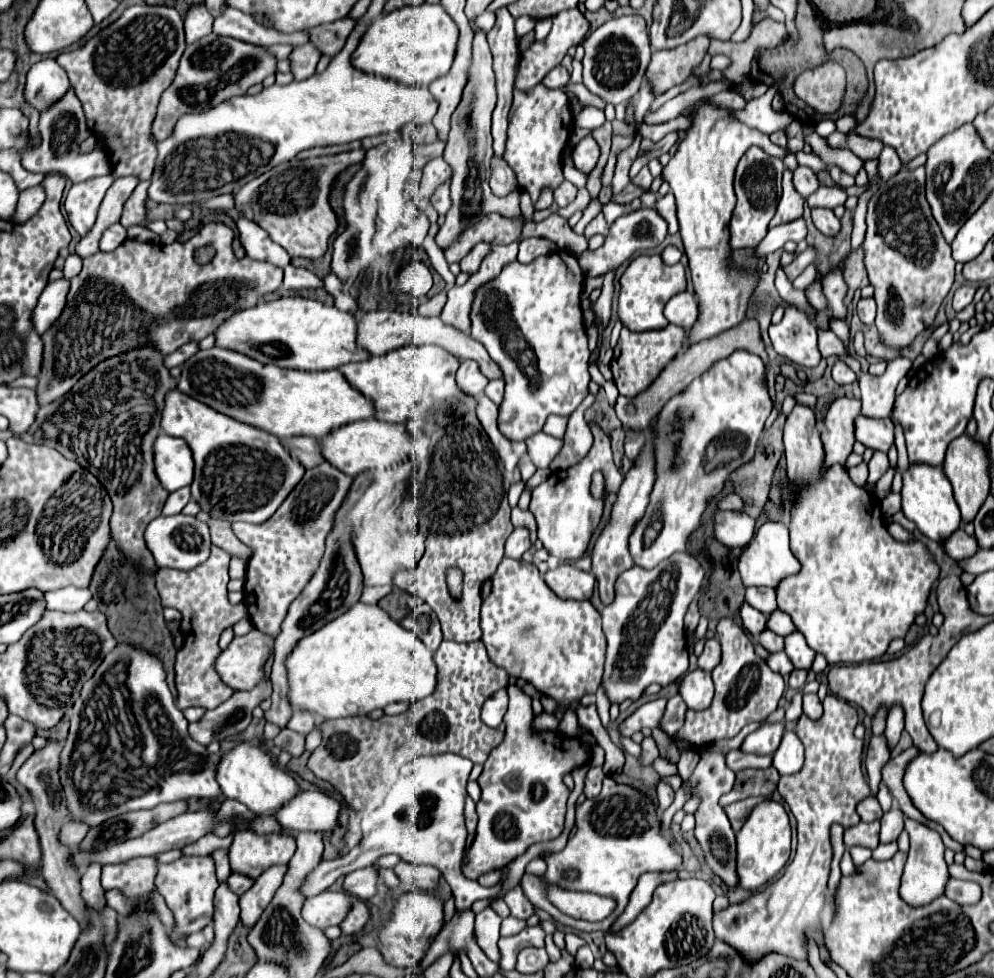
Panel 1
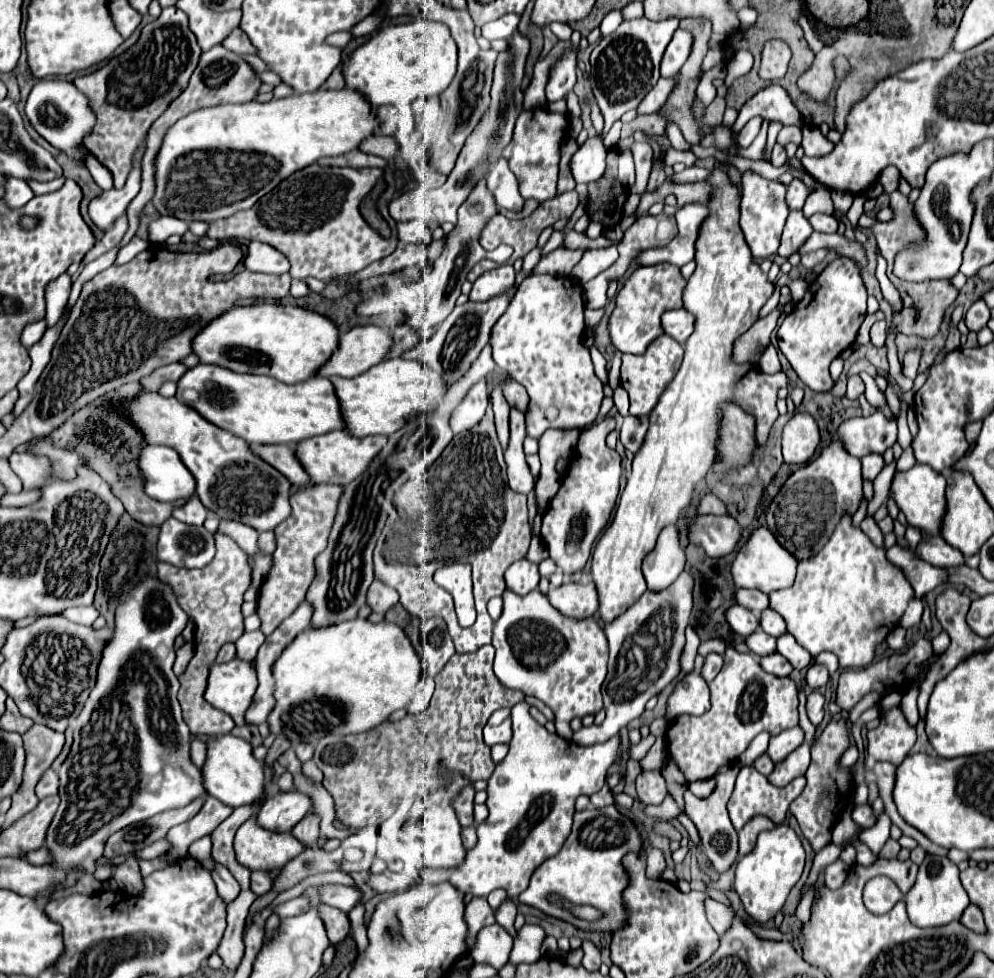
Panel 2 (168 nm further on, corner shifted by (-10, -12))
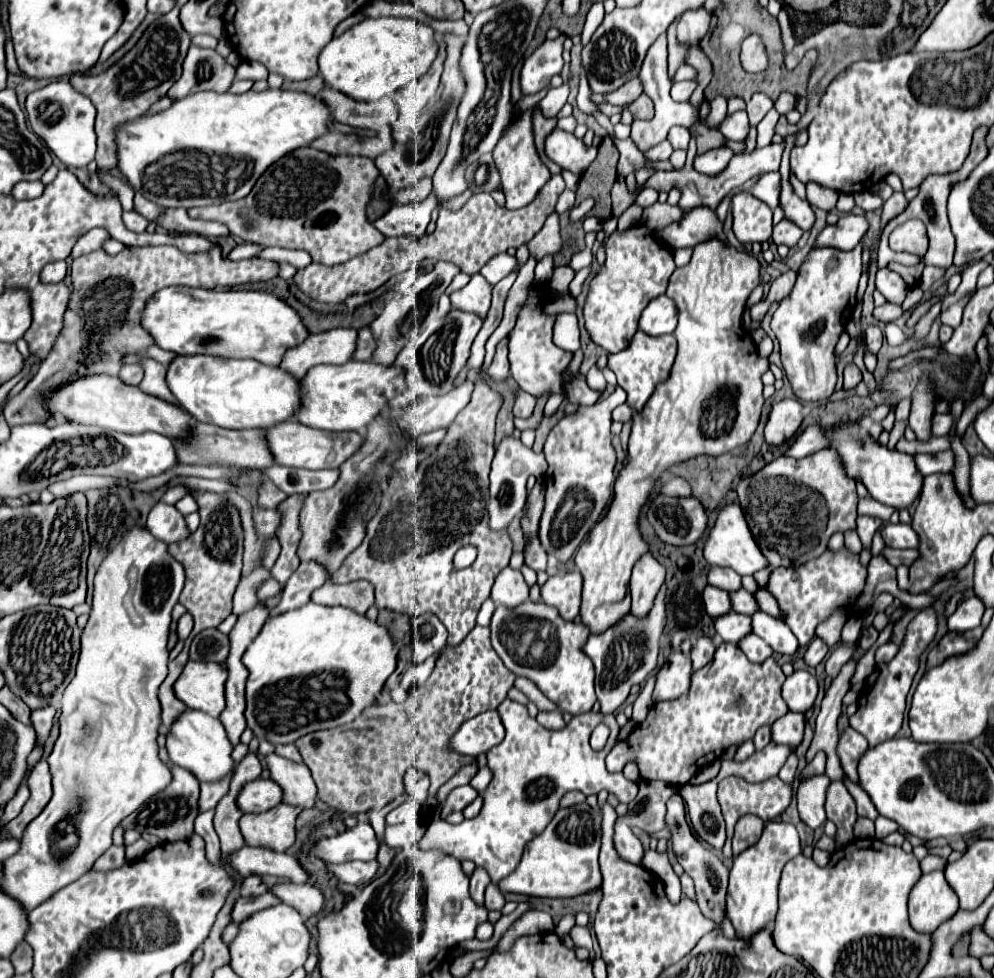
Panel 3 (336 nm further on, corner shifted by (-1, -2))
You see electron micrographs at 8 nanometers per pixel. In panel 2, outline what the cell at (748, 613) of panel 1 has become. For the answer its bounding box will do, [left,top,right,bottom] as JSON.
[726,605,760,637]

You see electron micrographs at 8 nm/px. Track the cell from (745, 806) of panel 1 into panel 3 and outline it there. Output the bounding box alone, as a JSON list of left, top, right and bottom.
[733,815,765,857]

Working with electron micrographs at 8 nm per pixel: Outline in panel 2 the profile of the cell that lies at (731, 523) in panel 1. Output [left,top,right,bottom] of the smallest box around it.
[690,515,742,557]

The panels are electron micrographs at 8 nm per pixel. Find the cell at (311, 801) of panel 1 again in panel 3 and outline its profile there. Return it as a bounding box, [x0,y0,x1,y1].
[237,779,281,813]

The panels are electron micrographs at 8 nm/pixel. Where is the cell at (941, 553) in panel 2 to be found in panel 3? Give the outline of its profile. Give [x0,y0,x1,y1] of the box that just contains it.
[881,523,919,549]

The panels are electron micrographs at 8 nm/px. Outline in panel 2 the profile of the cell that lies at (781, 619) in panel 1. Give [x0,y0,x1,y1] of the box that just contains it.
[760,609,788,637]

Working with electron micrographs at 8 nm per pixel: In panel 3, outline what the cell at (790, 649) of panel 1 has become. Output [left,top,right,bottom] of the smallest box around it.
[751,611,797,655]

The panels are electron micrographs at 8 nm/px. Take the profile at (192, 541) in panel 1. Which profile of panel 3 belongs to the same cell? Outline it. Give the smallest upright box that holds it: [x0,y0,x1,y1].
[147,501,189,543]

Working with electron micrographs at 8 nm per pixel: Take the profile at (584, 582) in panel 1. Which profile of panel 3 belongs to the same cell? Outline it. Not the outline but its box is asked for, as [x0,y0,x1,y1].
[541,571,583,621]

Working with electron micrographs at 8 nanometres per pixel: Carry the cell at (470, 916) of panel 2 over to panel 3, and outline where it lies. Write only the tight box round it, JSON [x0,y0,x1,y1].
[471,867,491,905]

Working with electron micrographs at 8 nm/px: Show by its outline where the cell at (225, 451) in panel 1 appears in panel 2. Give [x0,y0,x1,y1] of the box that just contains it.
[124,393,292,531]

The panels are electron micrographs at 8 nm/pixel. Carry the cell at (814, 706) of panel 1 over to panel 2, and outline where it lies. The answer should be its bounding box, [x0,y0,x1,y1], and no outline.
[806,691,824,725]

